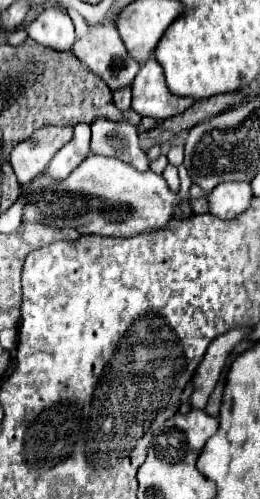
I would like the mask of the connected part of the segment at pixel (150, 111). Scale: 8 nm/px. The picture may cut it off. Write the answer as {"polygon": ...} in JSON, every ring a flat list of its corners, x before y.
{"polygon":[[151,56,133,80,133,110,141,116,155,120,167,120,177,114,183,114,185,108,193,106,193,98,173,96,165,84,165,74,161,64]]}

